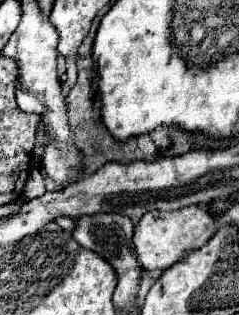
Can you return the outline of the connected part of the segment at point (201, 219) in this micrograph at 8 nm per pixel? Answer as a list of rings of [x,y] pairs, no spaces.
[[[190,205],[184,207],[180,211],[172,211],[172,213],[146,213],[140,223],[134,227],[134,251],[136,251],[136,259],[140,263],[142,269],[168,269],[174,263],[178,263],[184,255],[196,251],[198,247],[202,247],[208,237],[212,237],[216,233],[218,225],[214,221],[214,217],[204,211],[200,205]]]

